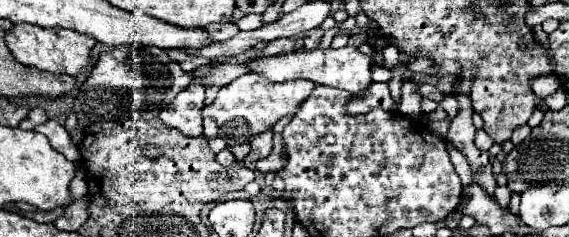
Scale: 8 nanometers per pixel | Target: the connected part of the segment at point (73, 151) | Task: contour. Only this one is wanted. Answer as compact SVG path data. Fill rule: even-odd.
M49 119L49 121L45 121L43 125L37 125L35 131L39 131L41 135L45 135L45 137L49 139L49 143L51 143L59 153L63 153L69 161L75 163L75 161L81 159L79 147L71 141L71 137L69 137L69 133L65 131L65 127L59 125L57 121Z

